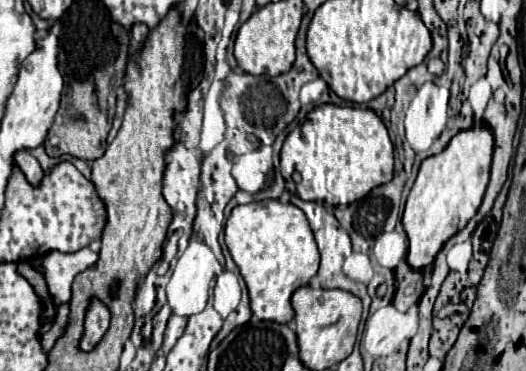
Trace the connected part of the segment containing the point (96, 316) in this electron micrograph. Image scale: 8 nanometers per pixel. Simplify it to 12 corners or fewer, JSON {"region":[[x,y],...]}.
{"region":[[93,296],[79,348],[89,352],[109,328],[109,308]]}

